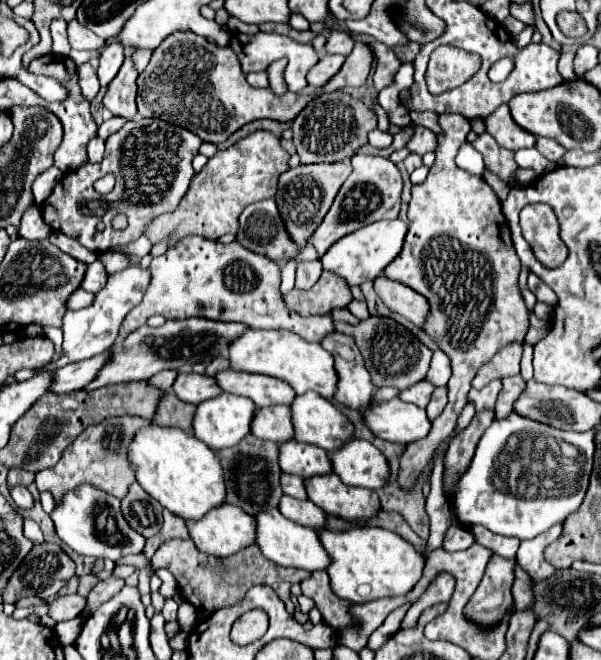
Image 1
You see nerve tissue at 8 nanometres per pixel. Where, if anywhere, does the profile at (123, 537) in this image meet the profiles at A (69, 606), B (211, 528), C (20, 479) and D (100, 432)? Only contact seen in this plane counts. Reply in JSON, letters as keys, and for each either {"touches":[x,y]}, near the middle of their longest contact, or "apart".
{"A":"apart","B":"apart","C":"apart","D":{"touches":[92,487]}}

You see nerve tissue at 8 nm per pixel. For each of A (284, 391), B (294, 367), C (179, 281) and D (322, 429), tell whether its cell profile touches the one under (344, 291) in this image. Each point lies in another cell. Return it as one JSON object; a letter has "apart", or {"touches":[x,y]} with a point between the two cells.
{"A":"apart","B":"apart","C":{"touches":[299,313]},"D":"apart"}

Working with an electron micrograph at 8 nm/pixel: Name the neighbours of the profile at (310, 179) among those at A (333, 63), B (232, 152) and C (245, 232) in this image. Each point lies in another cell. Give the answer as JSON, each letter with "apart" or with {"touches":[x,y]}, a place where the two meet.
{"A":"apart","B":{"touches":[278,182]},"C":{"touches":[285,224]}}

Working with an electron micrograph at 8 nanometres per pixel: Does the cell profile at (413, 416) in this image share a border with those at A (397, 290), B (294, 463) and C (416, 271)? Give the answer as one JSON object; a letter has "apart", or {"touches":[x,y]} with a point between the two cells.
{"A":"apart","B":"apart","C":{"touches":[423,437]}}

